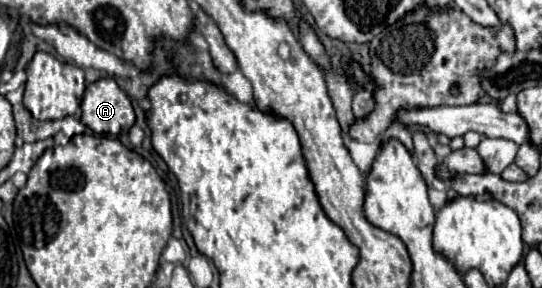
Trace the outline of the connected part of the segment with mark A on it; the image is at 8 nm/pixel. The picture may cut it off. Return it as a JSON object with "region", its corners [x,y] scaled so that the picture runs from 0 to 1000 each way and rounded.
{"region":[[[207,267],[166,288],[151,337],[148,420],[181,469],[232,462],[251,406],[232,323],[214,295]]]}

